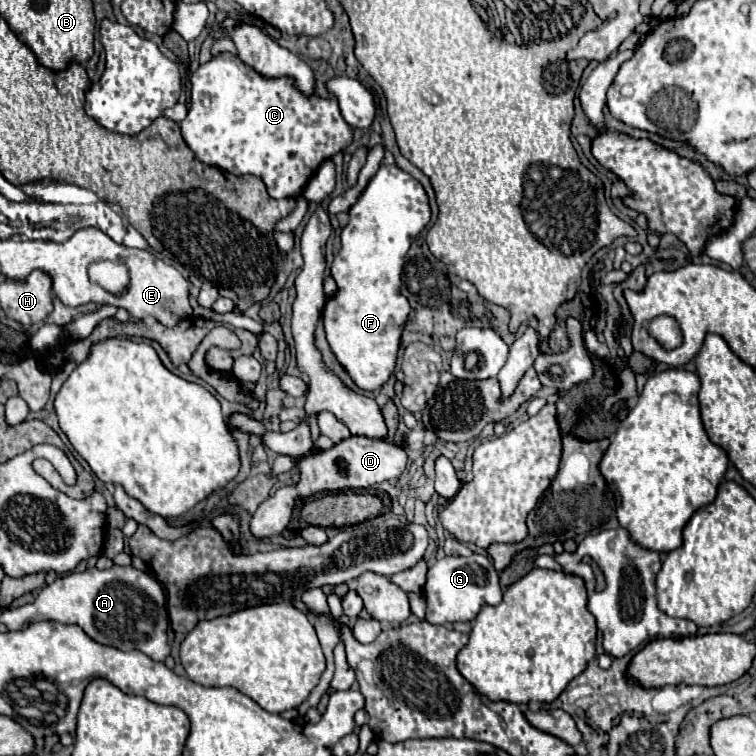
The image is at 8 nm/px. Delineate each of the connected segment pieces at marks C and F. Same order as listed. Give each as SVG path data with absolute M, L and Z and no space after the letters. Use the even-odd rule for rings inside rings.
M220 52L212 56L212 60L198 66L198 70L190 76L190 82L192 102L188 116L180 122L182 138L188 148L204 164L216 166L234 176L252 174L262 178L272 198L290 198L300 194L322 160L330 160L334 154L344 152L352 144L354 132L342 120L338 100L316 94L302 96L302 92L294 88L294 80L290 80L290 76L282 76L278 80L258 76L258 72L254 72L248 64L242 64L236 54Z
M396 164L380 166L380 170L372 176L366 190L358 198L358 202L350 208L350 220L340 236L342 250L334 258L330 268L338 290L334 296L326 300L322 310L322 320L324 320L326 340L336 360L350 374L354 384L364 392L380 390L394 372L402 326L410 312L408 300L400 294L400 274L404 266L404 256L412 240L428 224L428 220L430 220L430 206L422 184L404 170L400 170Z

